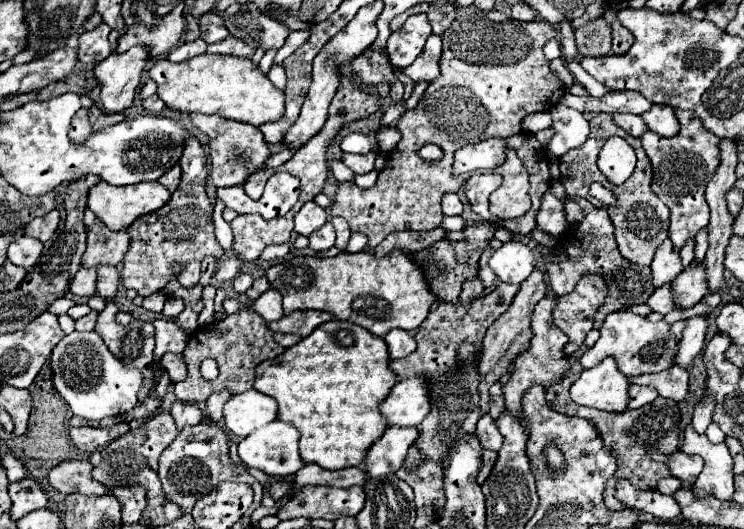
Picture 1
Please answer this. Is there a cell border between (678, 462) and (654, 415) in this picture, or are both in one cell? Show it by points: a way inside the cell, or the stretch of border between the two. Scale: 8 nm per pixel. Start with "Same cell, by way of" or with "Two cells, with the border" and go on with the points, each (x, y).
Two cells, with the border (671, 475), (669, 468), (664, 463), (655, 462), (651, 458), (650, 452), (658, 451), (660, 454), (668, 455), (677, 452), (679, 449)

